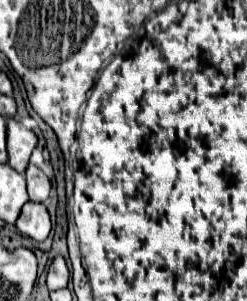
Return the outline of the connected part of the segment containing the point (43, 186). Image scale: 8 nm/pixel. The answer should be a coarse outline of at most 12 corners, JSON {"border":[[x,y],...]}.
{"border":[[37,166],[25,170],[33,202],[49,198],[51,182]]}

